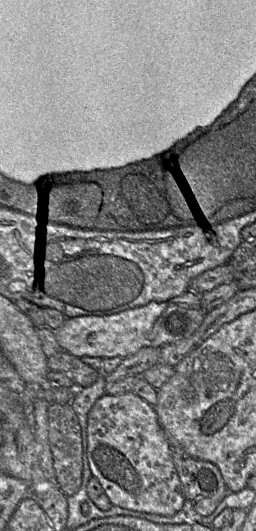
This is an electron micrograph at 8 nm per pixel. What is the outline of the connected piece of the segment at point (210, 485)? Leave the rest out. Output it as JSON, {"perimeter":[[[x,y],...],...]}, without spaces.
{"perimeter":[[[173,446],[172,457],[186,499],[211,498],[222,501],[229,493],[219,468],[212,462],[193,458]]]}

